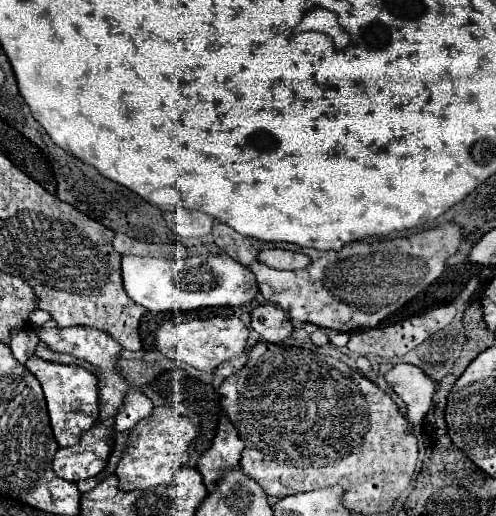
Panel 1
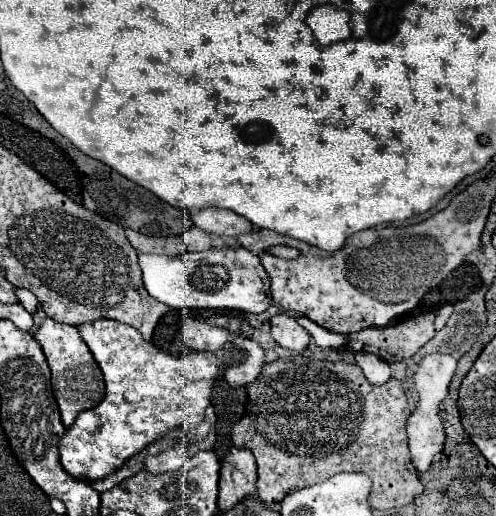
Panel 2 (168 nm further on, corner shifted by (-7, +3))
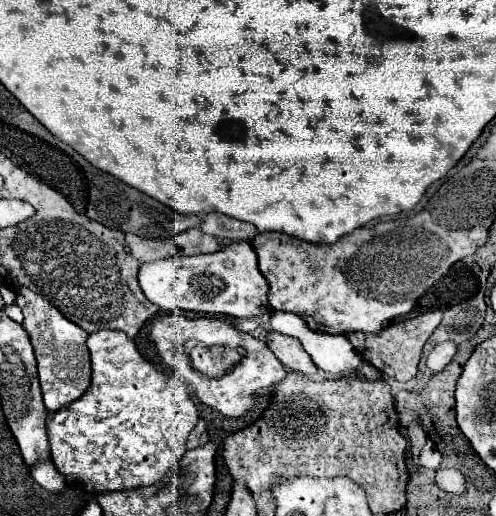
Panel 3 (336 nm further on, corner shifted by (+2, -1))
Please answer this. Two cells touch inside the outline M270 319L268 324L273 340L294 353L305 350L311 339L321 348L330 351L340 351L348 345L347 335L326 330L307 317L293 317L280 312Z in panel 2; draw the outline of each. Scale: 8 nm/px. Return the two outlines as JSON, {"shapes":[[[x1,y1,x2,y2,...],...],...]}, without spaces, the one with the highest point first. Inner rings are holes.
{"shapes":[[[280,312,270,319,268,324,276,344,292,350,294,353,301,353,307,348,312,337,307,333,307,329,296,320,296,317]],[[296,316,296,320,300,322,303,328,307,329,307,333,311,335,314,342,317,342,317,345,321,346,321,348,330,351,340,351,348,345,347,335,326,330,325,328,322,328,322,326,319,326,319,324,312,322,311,319,304,316]]]}

